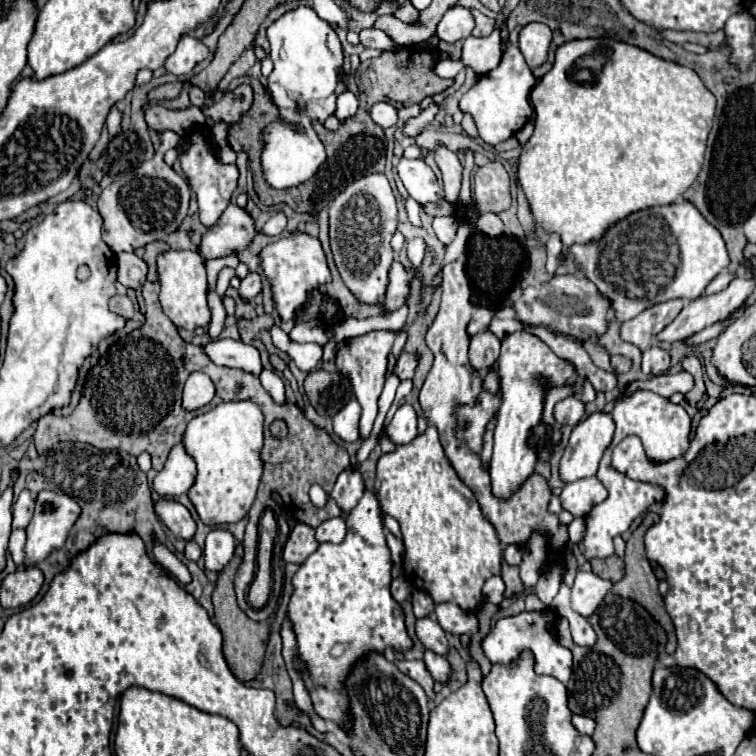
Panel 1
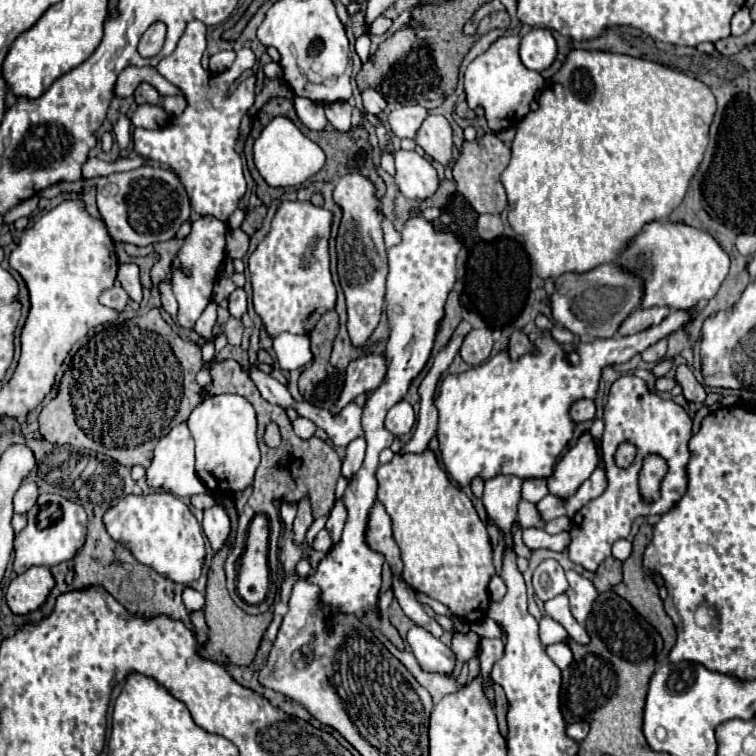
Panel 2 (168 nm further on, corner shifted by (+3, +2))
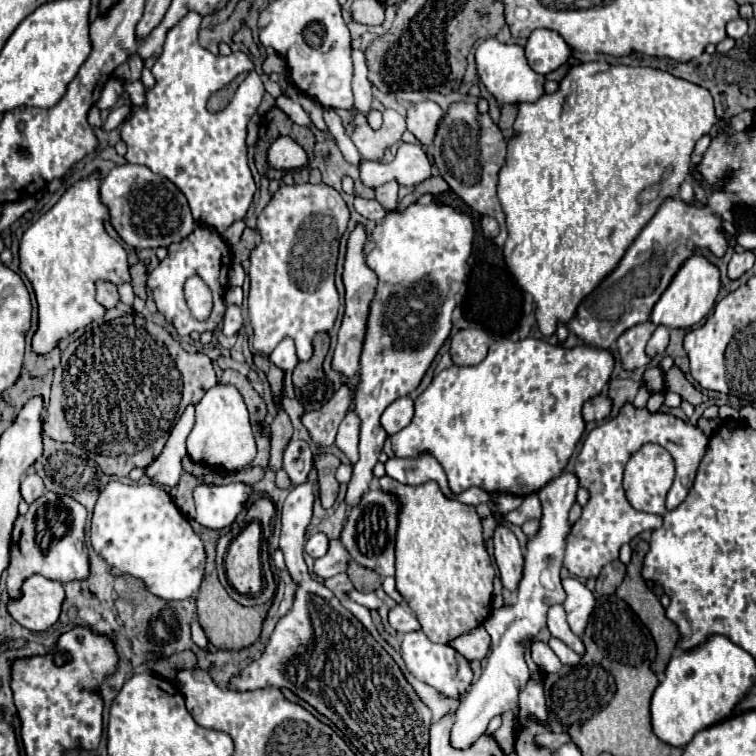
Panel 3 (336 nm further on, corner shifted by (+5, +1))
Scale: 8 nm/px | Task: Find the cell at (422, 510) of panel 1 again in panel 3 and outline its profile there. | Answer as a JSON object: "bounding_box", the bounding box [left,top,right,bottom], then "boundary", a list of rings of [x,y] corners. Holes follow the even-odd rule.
{"bounding_box":[379,475,493,643],"boundary":[[[389,475],[379,479],[385,493],[397,497],[397,589],[409,601],[425,635],[435,643],[447,643],[457,635],[479,627],[491,613],[493,565],[483,541],[483,527],[475,507],[443,495],[435,481],[405,485]]]}

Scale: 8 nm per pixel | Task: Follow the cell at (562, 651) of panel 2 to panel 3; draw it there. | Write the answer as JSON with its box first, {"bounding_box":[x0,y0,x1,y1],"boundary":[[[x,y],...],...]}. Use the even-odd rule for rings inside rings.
{"bounding_box":[549,637,581,665],"boundary":[[[551,637],[549,639],[549,647],[553,649],[553,653],[559,657],[559,661],[563,665],[577,665],[581,661],[581,657],[567,645],[563,645],[563,641],[559,641],[557,637]]]}

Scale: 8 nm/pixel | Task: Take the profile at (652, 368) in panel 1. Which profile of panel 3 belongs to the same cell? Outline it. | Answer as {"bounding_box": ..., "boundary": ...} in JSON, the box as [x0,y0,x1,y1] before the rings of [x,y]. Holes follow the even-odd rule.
{"bounding_box":[647,325,669,359],"boundary":[[[659,325],[659,327],[655,329],[655,333],[653,333],[653,337],[651,337],[649,343],[647,343],[647,357],[653,359],[653,357],[663,355],[667,343],[669,343],[669,331],[667,331],[665,325]]]}

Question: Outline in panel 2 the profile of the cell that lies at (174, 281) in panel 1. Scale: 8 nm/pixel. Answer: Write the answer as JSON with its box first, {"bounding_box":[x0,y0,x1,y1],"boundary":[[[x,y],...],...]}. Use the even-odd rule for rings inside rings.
{"bounding_box":[159,284,177,316],"boundary":[[[161,284],[159,290],[161,290],[161,302],[163,302],[163,308],[165,308],[171,316],[175,316],[175,314],[177,314],[177,302],[175,302],[175,296],[173,296],[169,284]]]}

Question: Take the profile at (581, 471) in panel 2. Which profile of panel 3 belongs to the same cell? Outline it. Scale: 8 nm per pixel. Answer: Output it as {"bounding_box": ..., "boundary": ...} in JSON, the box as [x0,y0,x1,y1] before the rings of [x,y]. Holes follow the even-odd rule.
{"bounding_box":[451,473,579,749],"boundary":[[[561,473],[551,479],[543,489],[537,491],[543,505],[541,529],[535,537],[529,539],[525,549],[525,569],[523,579],[517,587],[517,601],[503,609],[493,609],[487,621],[483,623],[485,631],[491,635],[491,655],[481,677],[465,693],[459,709],[455,711],[455,723],[451,729],[451,745],[457,749],[467,749],[489,725],[495,715],[503,715],[517,705],[517,695],[529,681],[529,669],[523,659],[527,639],[533,639],[539,629],[545,625],[547,609],[555,603],[565,601],[565,591],[561,587],[561,561],[565,553],[565,537],[571,529],[567,513],[575,503],[575,493],[579,489],[579,479],[575,473]]]}

